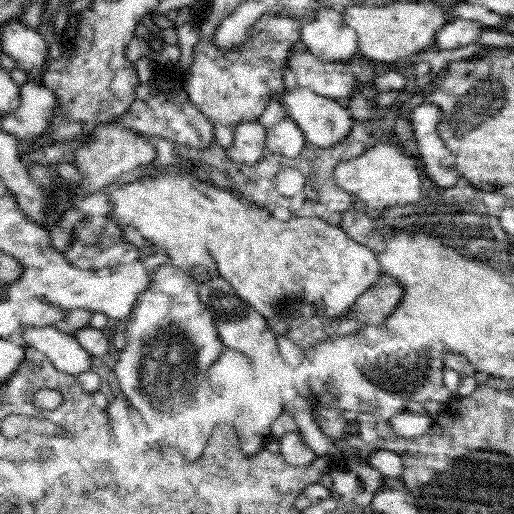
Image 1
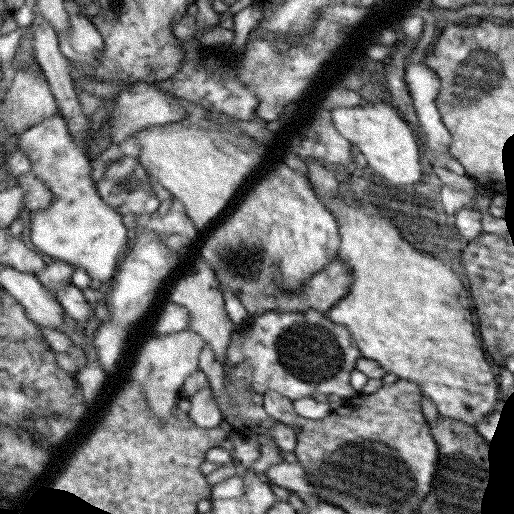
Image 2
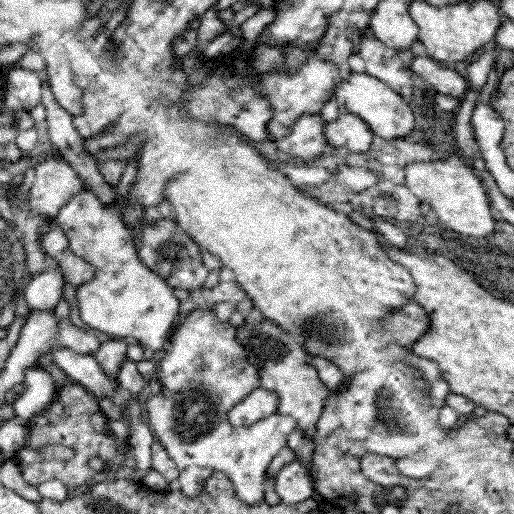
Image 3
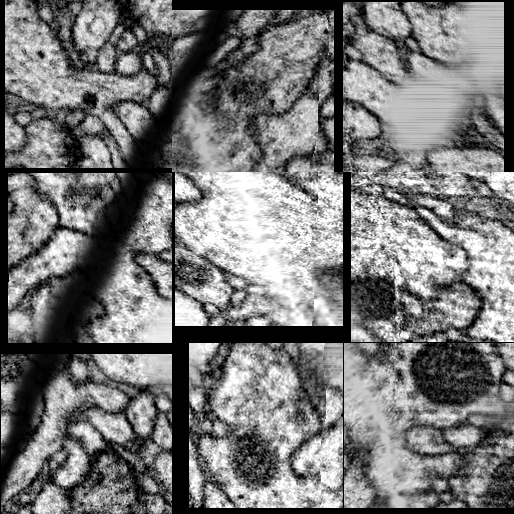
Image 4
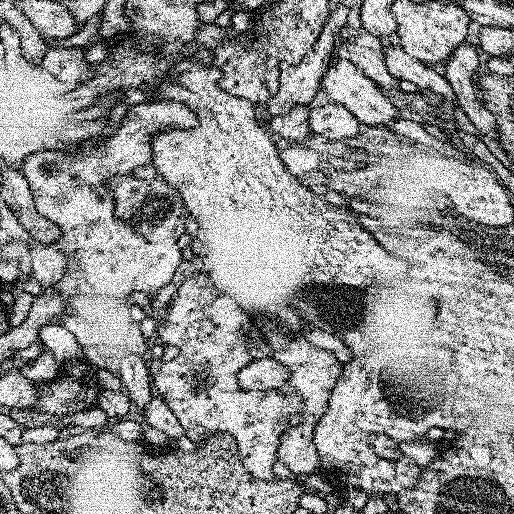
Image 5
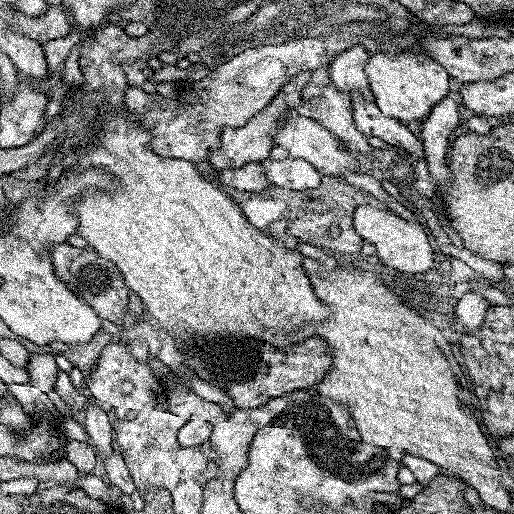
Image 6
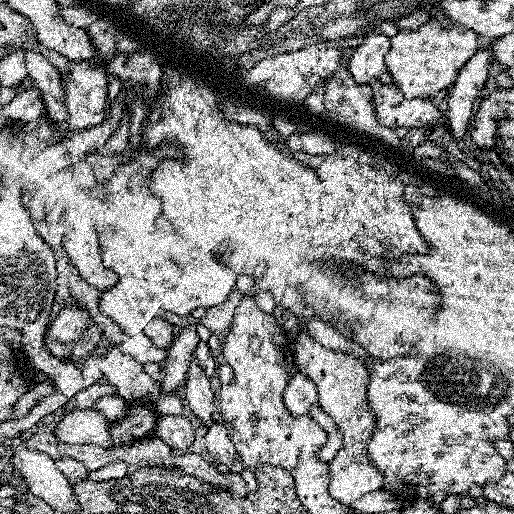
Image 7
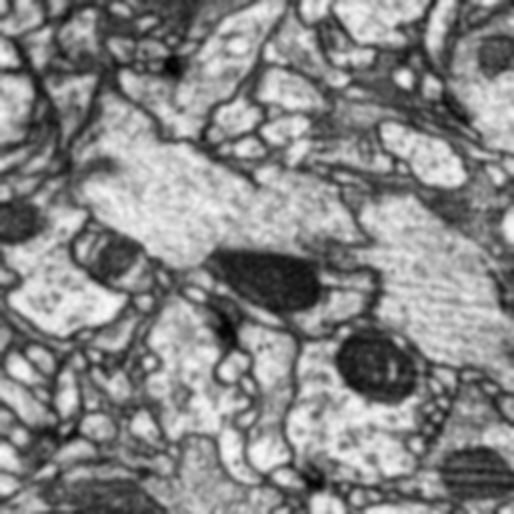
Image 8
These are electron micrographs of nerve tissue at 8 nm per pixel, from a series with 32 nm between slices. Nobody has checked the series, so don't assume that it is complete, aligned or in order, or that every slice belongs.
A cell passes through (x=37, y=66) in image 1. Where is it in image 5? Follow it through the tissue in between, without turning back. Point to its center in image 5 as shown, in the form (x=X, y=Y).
(x=48, y=16)

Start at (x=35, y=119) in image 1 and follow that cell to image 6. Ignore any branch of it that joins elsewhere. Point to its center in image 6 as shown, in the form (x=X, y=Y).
(x=20, y=122)

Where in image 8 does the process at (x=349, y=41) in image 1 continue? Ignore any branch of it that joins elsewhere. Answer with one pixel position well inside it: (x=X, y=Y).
(x=314, y=3)

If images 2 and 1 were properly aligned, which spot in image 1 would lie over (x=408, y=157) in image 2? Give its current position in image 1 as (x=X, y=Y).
(x=410, y=185)

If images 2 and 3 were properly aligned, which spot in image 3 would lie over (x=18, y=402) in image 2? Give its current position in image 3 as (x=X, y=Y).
(x=84, y=474)

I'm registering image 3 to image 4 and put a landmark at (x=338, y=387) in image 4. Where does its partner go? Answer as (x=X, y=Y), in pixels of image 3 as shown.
(x=270, y=389)

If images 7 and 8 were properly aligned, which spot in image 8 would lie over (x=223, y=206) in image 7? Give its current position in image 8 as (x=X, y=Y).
(x=158, y=208)

